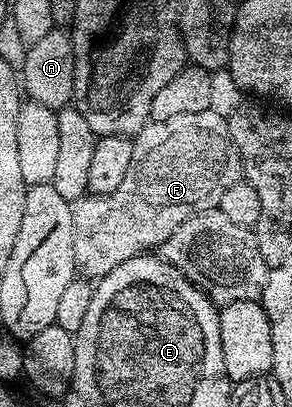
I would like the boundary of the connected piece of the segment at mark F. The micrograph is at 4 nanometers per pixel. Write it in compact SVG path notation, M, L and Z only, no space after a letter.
M213 109L198 111L198 115L177 115L176 118L165 121L149 120L148 124L140 128L139 133L135 134L132 146L134 147L134 156L130 158L130 168L126 171L126 176L122 178L122 184L116 190L110 191L110 195L98 195L97 197L85 195L72 205L74 263L76 264L76 272L81 277L89 279L105 277L110 275L110 271L114 271L114 267L118 267L118 263L126 263L126 259L155 250L166 239L170 239L170 235L174 235L174 231L178 231L178 227L187 217L192 217L196 213L205 213L207 209L217 208L224 192L229 187L234 187L234 183L242 180L244 168L240 162L238 151L234 147L234 139L228 130L228 118L218 115Z

